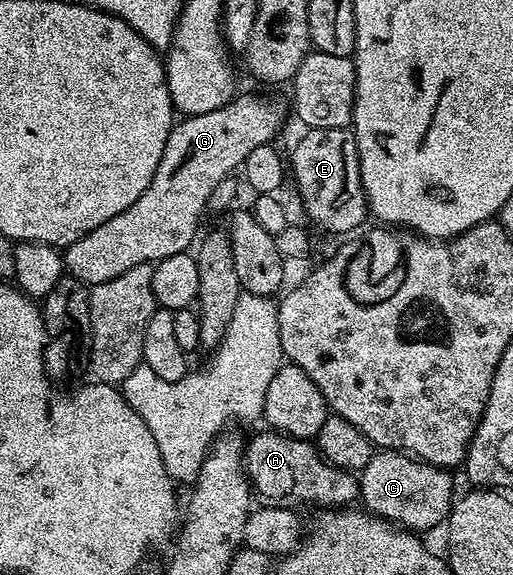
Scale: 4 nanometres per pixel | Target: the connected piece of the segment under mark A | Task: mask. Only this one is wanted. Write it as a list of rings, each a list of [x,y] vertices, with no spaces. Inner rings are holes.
[[[262,429],[262,432],[246,443],[246,474],[250,486],[256,492],[259,500],[269,501],[274,505],[287,502],[289,495],[295,495],[302,503],[315,503],[318,509],[346,509],[359,502],[358,475],[352,471],[345,471],[333,467],[328,460],[323,459],[321,451],[309,439],[293,439],[290,435],[283,435],[273,429]]]

